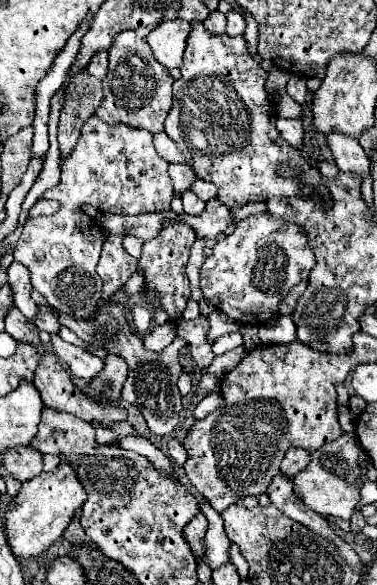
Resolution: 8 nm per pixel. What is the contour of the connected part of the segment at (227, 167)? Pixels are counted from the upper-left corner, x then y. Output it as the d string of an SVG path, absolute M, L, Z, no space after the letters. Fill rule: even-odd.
M191 22L193 32L189 34L187 40L187 50L183 56L183 66L181 66L181 78L173 84L173 108L167 114L165 120L165 134L179 146L179 150L185 154L187 164L193 166L195 174L199 180L213 182L219 188L219 200L223 204L231 206L243 206L247 202L255 200L269 200L275 196L297 196L297 188L301 182L307 186L313 186L321 192L319 204L329 206L329 192L321 184L321 172L313 166L309 166L301 154L295 148L289 148L279 138L279 132L275 128L277 116L275 116L275 106L271 104L265 82L267 82L267 72L247 54L247 42L243 36L209 36L205 32L203 24ZM291 160L291 166L297 166L303 170L301 178L281 178L277 176L277 166Z

